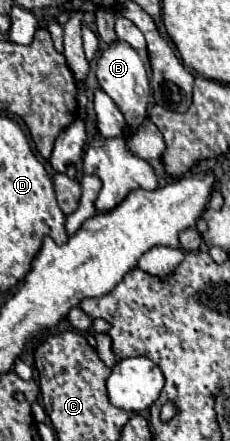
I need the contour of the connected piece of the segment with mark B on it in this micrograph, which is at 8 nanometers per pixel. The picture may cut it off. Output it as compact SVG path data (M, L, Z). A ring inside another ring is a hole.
M112 41L108 45L106 51L102 51L96 59L96 77L100 87L116 101L116 105L120 107L122 115L126 117L126 123L130 127L138 127L142 125L142 121L146 119L146 107L150 101L150 83L148 83L148 73L146 67L140 59L140 55L136 53L136 49L132 49L126 41Z

